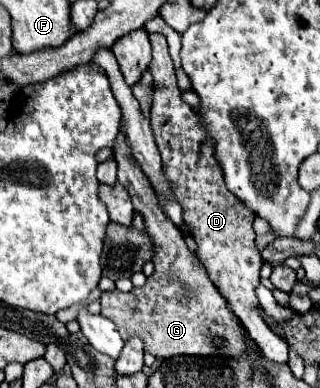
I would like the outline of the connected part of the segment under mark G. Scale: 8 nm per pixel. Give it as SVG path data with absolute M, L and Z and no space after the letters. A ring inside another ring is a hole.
M121 133L117 135L113 155L119 165L117 181L131 195L131 203L135 211L143 215L145 231L155 243L155 271L143 287L133 287L129 293L121 293L117 289L103 293L101 315L117 325L123 341L139 337L145 345L145 353L161 359L175 355L243 355L247 345L241 321L231 313L227 301L211 283L205 267L189 251L183 233L161 211L147 175L129 161L131 147L125 143L125 135Z

